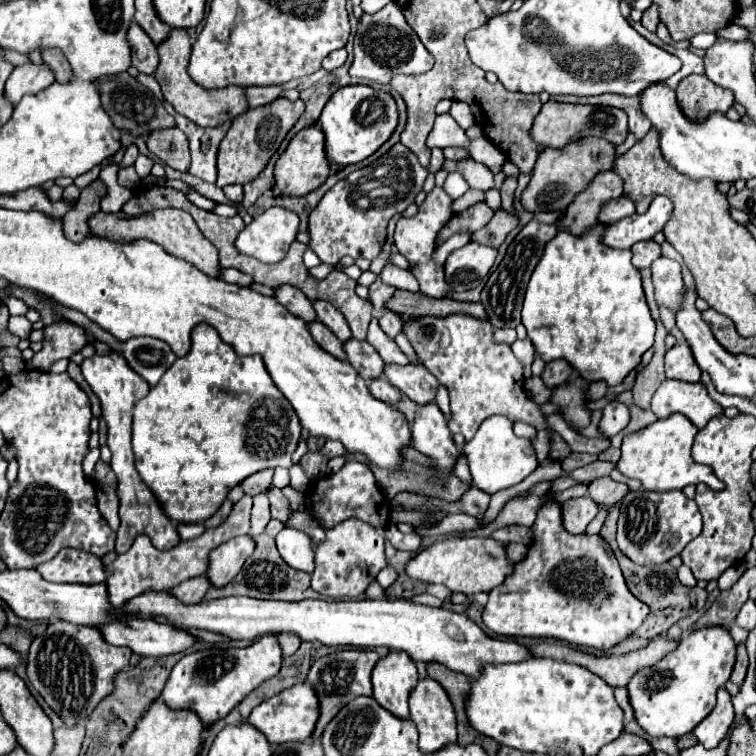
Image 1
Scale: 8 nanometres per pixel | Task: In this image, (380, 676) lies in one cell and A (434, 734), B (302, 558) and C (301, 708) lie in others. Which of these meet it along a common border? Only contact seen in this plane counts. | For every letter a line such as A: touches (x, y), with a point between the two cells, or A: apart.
A: touches (408, 698)
B: apart
C: apart

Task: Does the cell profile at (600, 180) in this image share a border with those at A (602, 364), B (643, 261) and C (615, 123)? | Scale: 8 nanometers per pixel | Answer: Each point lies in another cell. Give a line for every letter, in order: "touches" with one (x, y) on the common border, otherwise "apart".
A: touches (579, 233)
B: apart
C: apart

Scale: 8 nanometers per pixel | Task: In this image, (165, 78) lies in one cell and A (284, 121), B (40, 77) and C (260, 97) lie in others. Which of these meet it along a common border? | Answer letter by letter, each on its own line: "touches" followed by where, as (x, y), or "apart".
A: touches (240, 114)
B: apart
C: touches (245, 98)

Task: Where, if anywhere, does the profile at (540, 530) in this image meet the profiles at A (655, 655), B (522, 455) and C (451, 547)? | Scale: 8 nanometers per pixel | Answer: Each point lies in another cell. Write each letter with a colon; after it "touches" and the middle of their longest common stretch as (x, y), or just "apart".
A: touches (567, 644)
B: apart
C: touches (503, 579)

